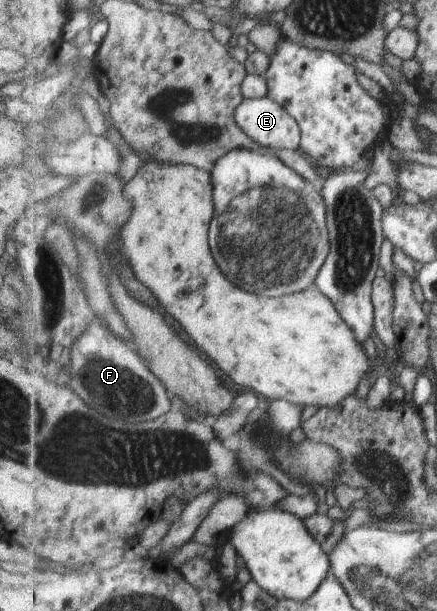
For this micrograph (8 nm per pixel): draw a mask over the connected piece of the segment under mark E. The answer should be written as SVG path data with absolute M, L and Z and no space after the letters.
M269 96L244 99L235 109L235 120L255 142L272 151L301 147L299 122Z

